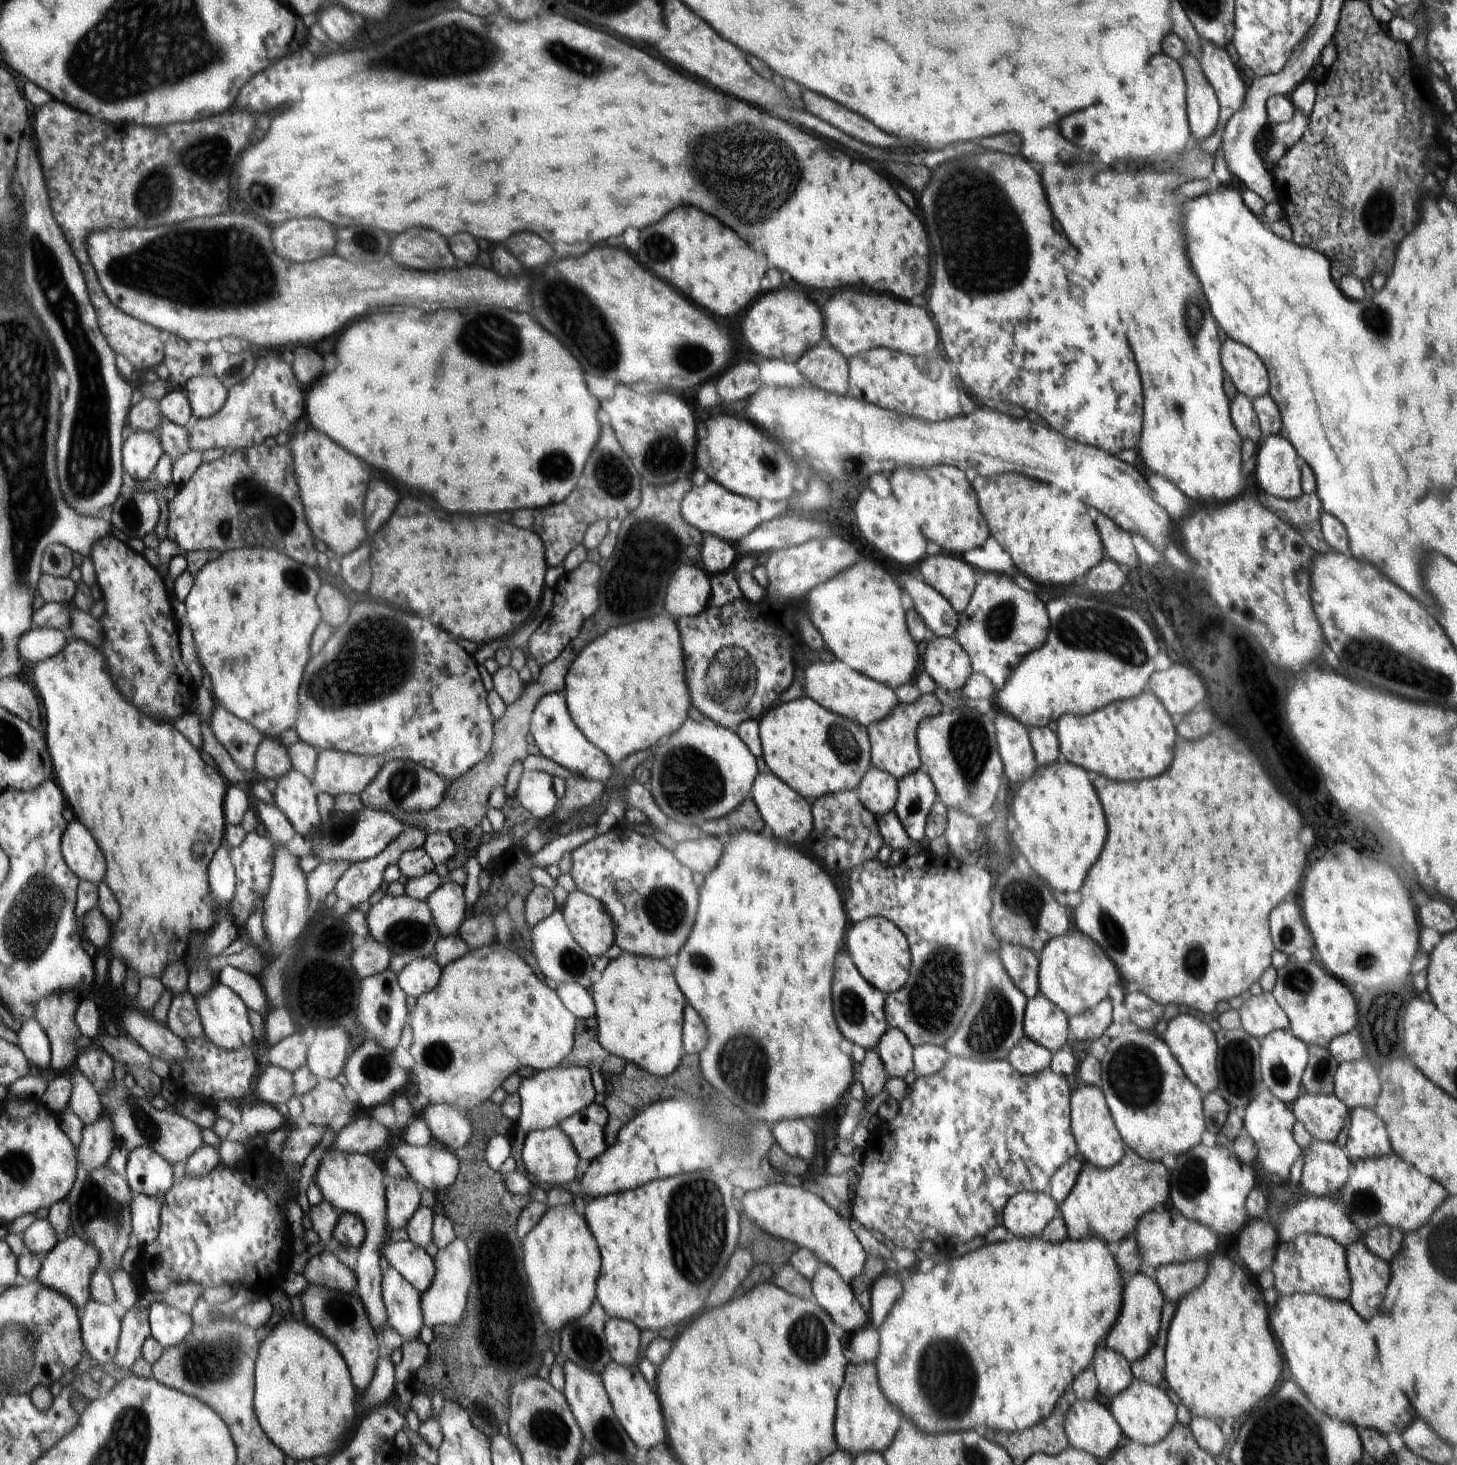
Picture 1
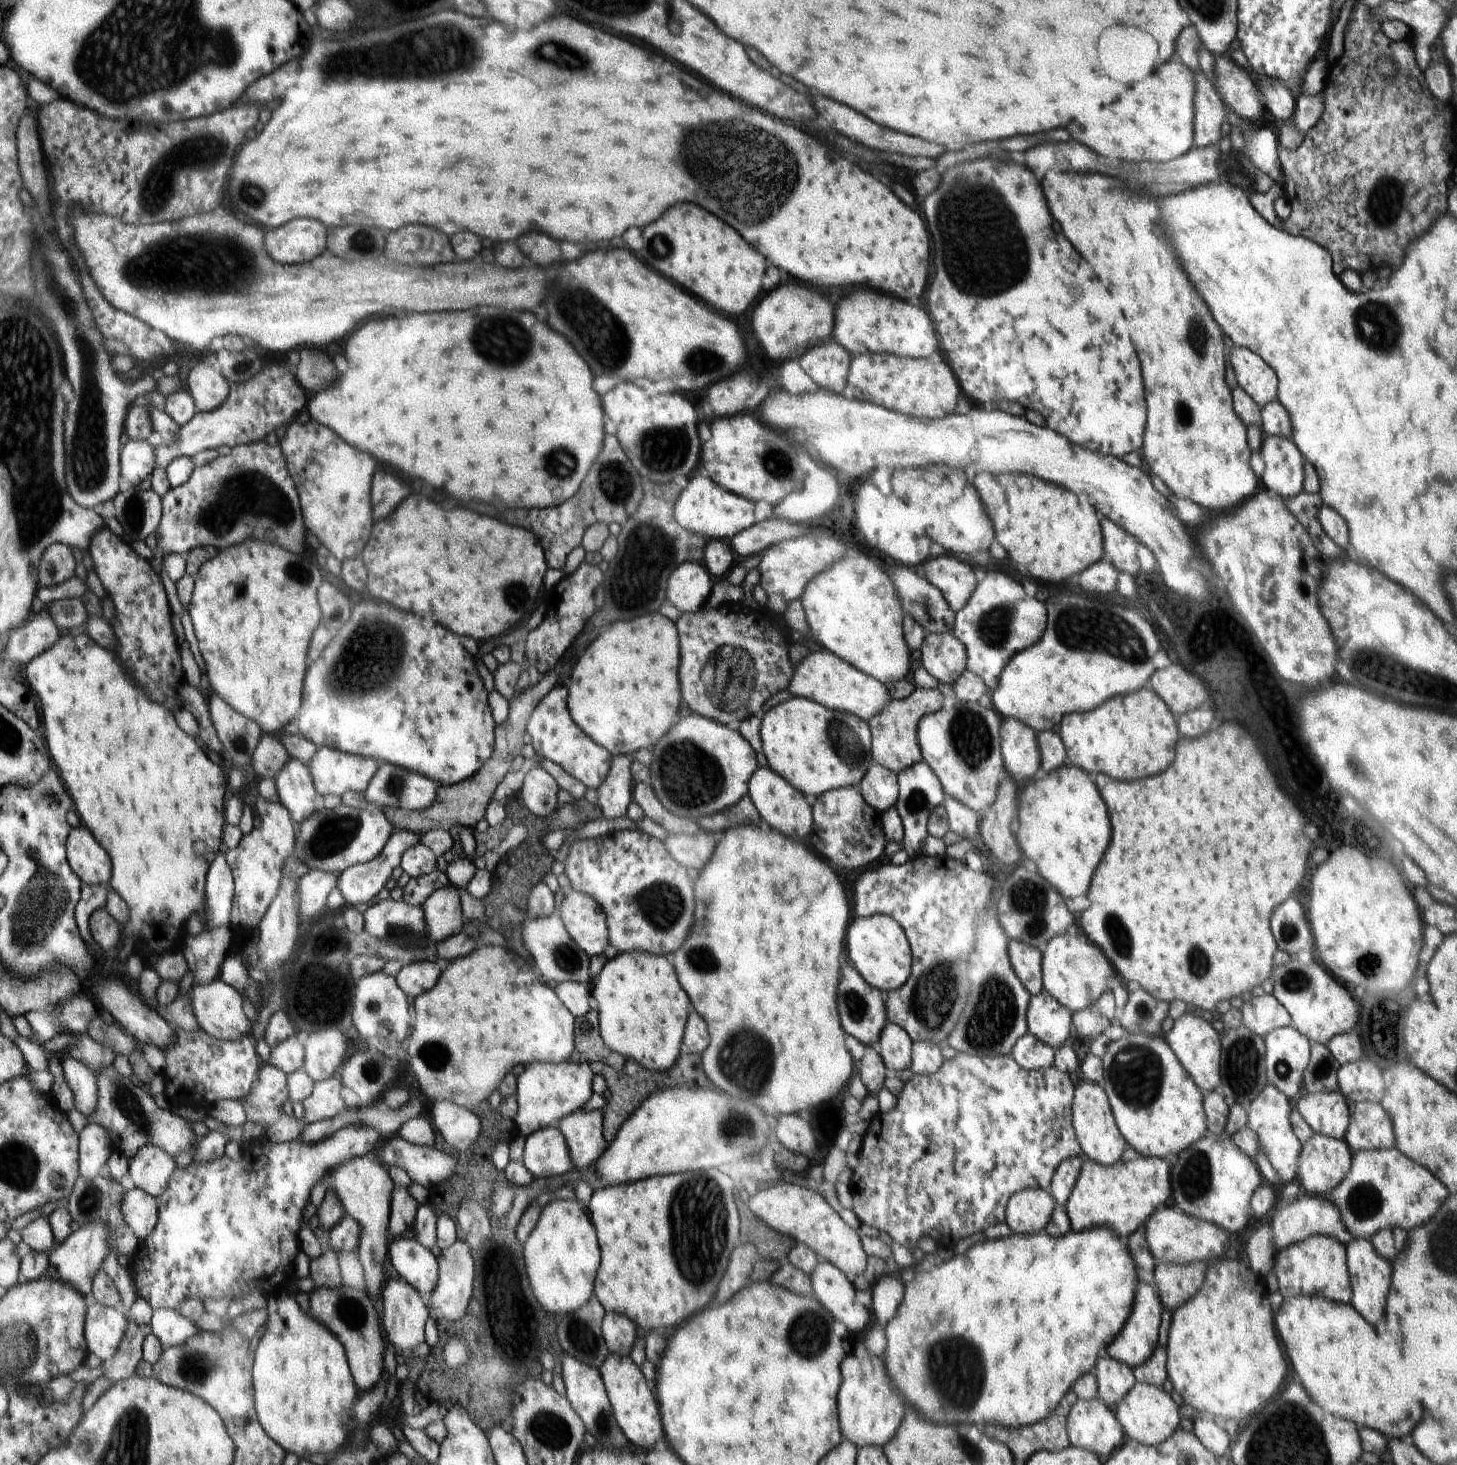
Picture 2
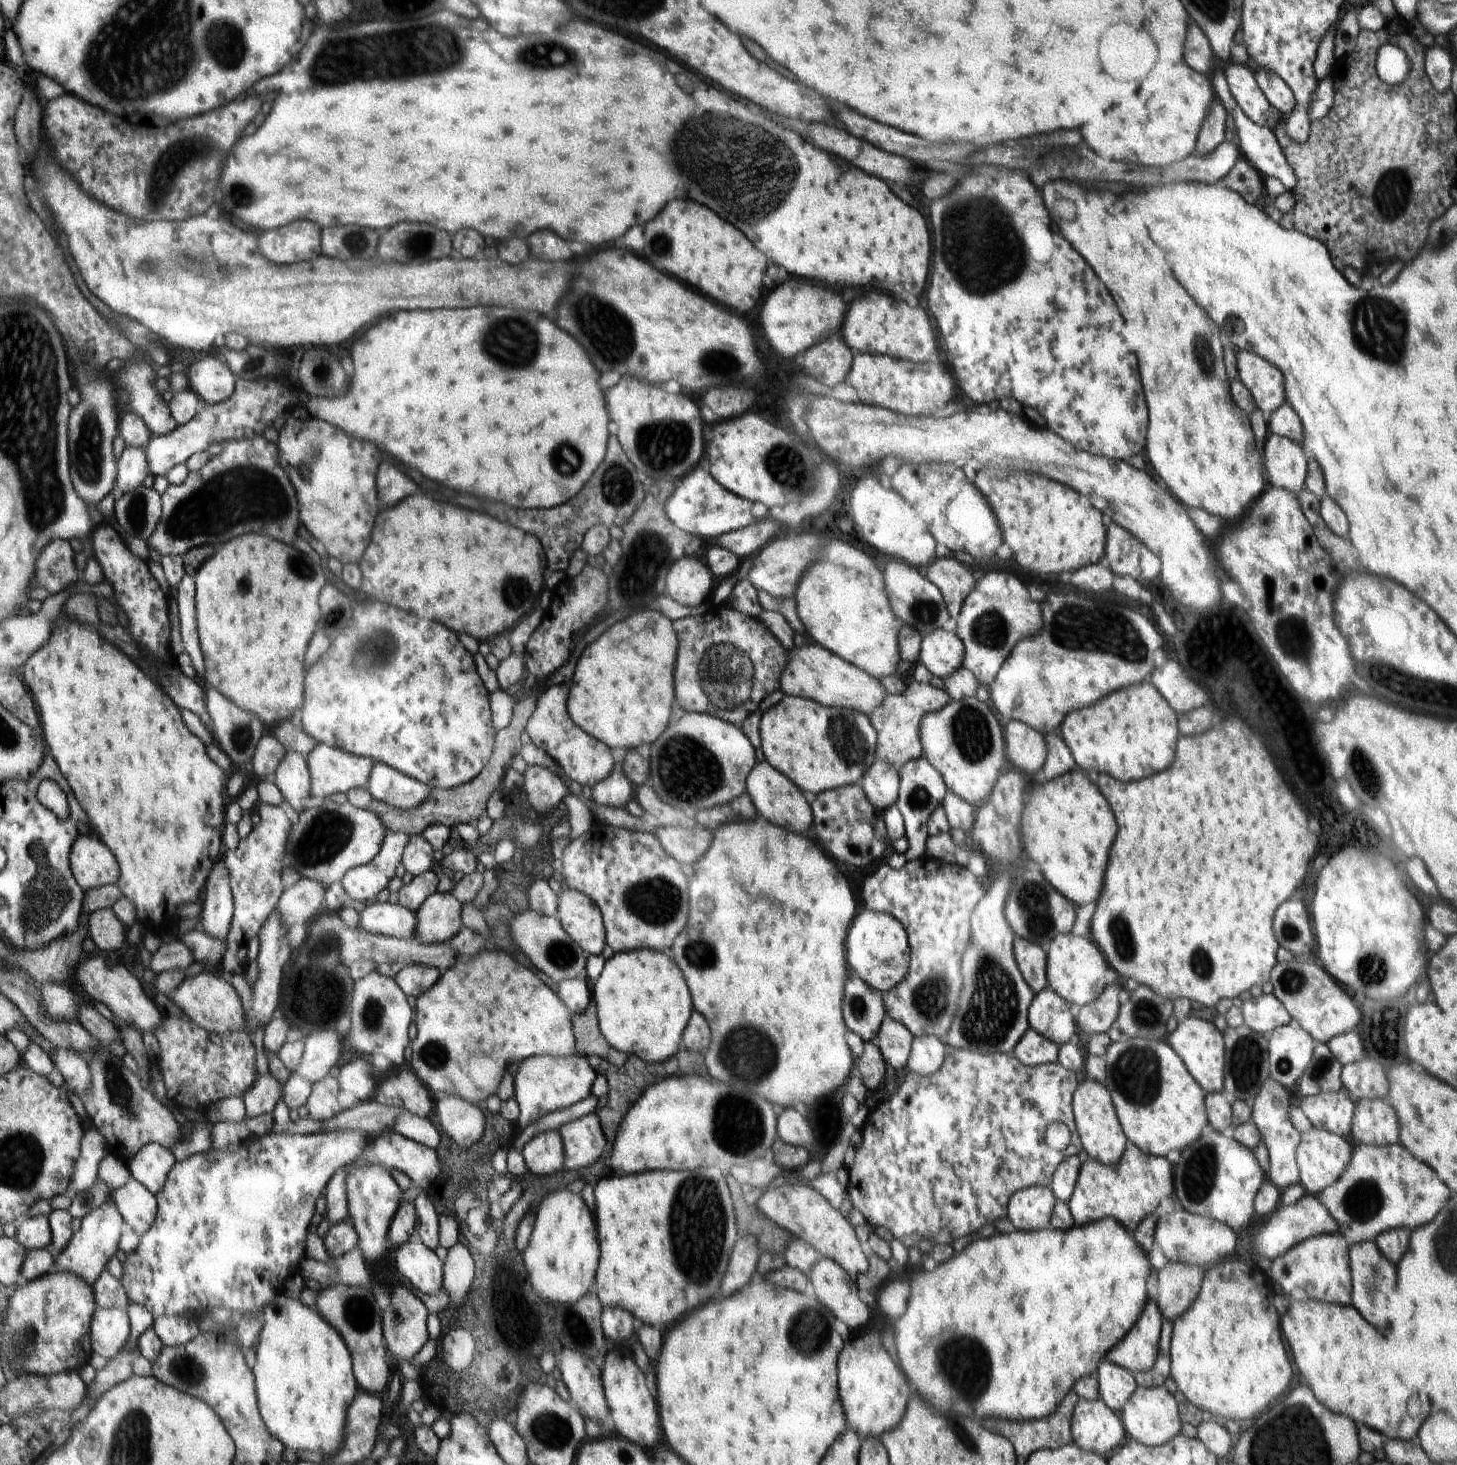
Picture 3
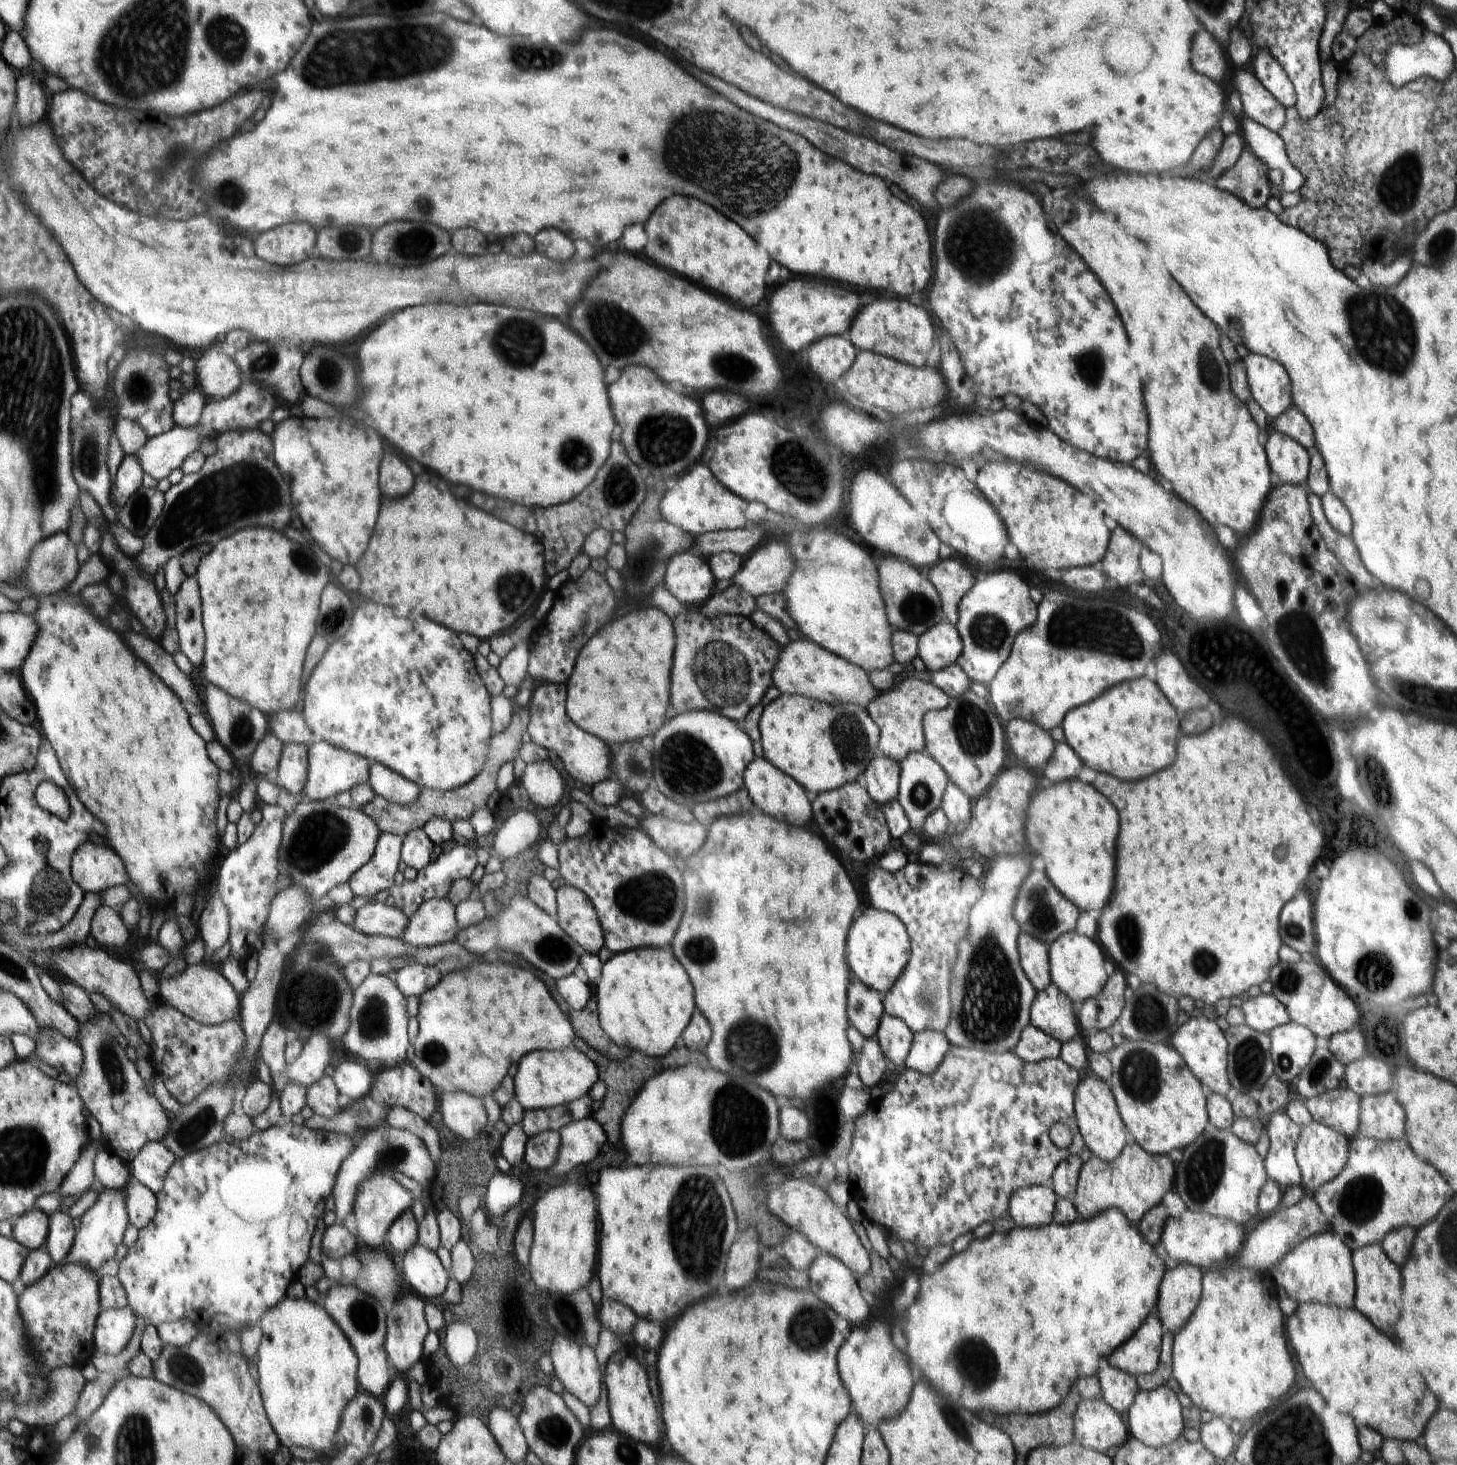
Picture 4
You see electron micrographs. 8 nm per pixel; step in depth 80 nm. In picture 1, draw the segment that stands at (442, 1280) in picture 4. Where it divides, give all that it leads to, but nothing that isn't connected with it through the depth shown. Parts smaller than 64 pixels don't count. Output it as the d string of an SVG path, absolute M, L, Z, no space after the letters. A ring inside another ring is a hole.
M413 1241L388 1242L382 1247L382 1256L406 1278L418 1292L426 1294L432 1286L434 1278L434 1262L432 1258L422 1250L420 1245Z

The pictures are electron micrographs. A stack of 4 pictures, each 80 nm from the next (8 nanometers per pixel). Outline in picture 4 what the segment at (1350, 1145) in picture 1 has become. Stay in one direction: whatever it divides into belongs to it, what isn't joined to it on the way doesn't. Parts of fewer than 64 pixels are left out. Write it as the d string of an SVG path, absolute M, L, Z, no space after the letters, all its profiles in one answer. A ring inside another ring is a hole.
M1394 1090L1361 1097L1357 1134L1381 1141L1405 1138L1405 1112Z

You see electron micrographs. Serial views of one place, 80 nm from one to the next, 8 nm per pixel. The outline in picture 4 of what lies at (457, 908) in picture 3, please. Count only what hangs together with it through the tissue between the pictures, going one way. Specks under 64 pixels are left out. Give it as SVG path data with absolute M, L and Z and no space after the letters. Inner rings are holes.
M448 898L428 899L410 920L404 935L398 936L408 944L429 947L456 940L460 933L455 917L455 904Z

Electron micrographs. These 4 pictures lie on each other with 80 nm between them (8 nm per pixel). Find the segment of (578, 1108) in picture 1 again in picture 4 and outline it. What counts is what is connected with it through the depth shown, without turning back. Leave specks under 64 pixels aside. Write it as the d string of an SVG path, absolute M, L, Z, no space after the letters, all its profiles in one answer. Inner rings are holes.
M572 1046L564 1051L533 1051L517 1066L513 1078L516 1100L524 1110L552 1108L566 1104L589 1094L599 1079L597 1065L578 1048Z

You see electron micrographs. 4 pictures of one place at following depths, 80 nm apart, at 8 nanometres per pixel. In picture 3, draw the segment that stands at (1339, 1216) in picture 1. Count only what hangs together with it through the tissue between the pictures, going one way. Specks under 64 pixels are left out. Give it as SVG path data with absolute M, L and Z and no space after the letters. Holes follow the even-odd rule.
M1306 1193L1303 1198L1288 1207L1280 1207L1272 1212L1270 1220L1262 1227L1262 1230L1250 1240L1250 1253L1256 1256L1264 1256L1271 1262L1283 1256L1290 1248L1301 1244L1304 1240L1322 1234L1340 1234L1336 1220L1330 1216L1330 1212L1322 1206L1317 1196Z

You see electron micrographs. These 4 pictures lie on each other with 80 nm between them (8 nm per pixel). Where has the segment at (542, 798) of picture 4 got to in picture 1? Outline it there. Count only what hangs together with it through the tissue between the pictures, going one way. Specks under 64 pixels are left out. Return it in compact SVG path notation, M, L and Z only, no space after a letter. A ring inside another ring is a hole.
M524 771L515 797L538 821L549 819L556 810L556 804L559 804L552 778L542 771Z

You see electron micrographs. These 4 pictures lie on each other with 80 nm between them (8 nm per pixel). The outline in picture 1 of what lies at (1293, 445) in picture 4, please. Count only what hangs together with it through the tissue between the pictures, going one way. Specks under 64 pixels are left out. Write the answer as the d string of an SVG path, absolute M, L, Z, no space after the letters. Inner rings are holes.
M1271 435L1258 447L1254 489L1265 495L1295 500L1302 496L1301 474L1298 460L1301 458L1286 436Z

